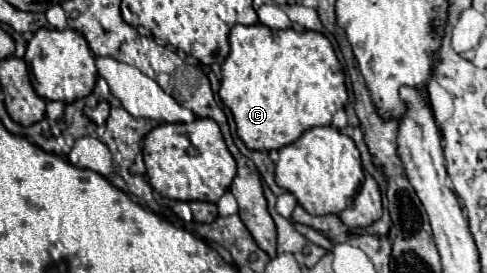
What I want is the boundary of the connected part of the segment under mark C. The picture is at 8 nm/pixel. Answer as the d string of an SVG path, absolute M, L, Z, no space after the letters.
M261 23L255 25L237 25L229 35L231 53L223 63L223 79L219 97L225 107L231 109L237 135L245 143L247 149L255 151L271 151L281 149L297 141L307 129L317 125L331 125L331 117L335 111L343 109L348 100L343 67L335 55L333 45L323 33L317 31L275 31Z

